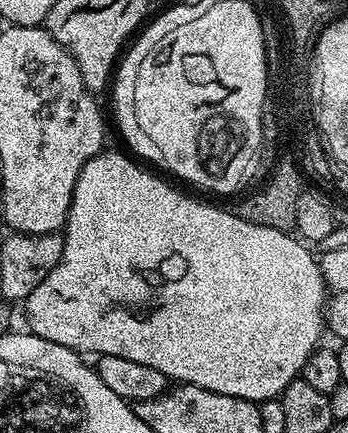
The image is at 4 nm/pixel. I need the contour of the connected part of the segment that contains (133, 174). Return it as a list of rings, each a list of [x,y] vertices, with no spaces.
[[[102,151],[92,157],[79,173],[75,183],[75,191],[71,199],[69,217],[65,221],[63,236],[63,255],[55,265],[55,271],[31,291],[31,295],[23,302],[25,317],[29,320],[28,332],[39,339],[47,339],[51,343],[59,343],[63,347],[73,349],[82,355],[119,355],[119,359],[132,359],[135,363],[144,363],[147,367],[155,367],[155,371],[163,371],[170,382],[182,385],[203,387],[203,391],[215,391],[219,395],[235,395],[248,401],[272,401],[280,398],[283,390],[292,381],[298,380],[307,363],[307,359],[322,344],[321,329],[326,328],[325,306],[327,304],[327,286],[316,256],[308,253],[306,246],[296,236],[283,230],[257,226],[245,222],[217,205],[208,201],[196,201],[177,189],[172,189],[165,181],[156,177],[156,172],[148,168],[140,169],[132,156],[124,157],[121,153]]]

